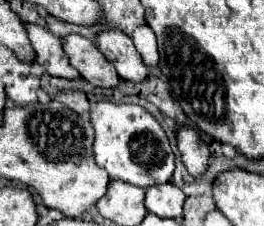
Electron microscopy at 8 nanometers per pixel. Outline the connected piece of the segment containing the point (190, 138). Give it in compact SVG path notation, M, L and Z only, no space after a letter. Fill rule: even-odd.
M179 126L177 128L177 148L181 152L181 160L187 166L189 174L201 176L207 168L211 152L207 144L201 140L201 136L197 134L197 130L193 130L191 126Z

